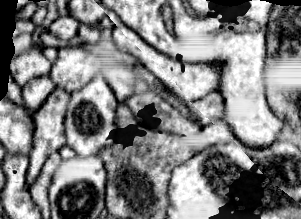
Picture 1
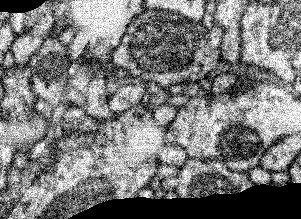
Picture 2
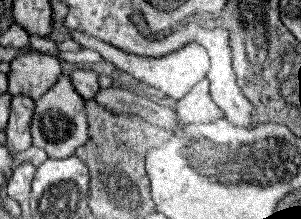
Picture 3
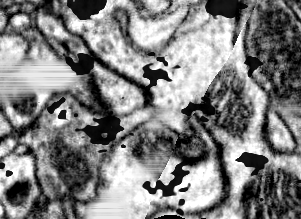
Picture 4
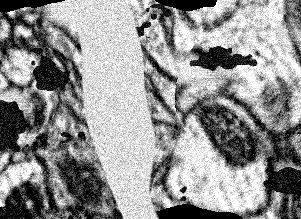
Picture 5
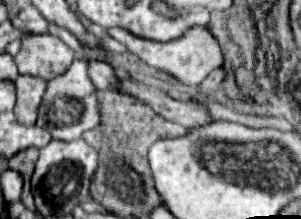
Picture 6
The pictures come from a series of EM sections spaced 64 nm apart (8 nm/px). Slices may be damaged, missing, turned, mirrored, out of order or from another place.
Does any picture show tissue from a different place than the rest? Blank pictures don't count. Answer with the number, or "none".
2

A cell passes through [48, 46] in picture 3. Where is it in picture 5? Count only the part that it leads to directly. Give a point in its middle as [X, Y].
[21, 32]

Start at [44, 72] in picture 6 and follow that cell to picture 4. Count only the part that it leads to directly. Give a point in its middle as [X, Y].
[11, 50]

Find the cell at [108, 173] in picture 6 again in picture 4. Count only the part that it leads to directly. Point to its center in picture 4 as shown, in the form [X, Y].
[67, 141]

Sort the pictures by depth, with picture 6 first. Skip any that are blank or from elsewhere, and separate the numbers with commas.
6, 3, 1, 5, 4

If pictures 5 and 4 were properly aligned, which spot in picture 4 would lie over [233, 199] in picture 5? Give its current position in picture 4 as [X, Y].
[199, 196]

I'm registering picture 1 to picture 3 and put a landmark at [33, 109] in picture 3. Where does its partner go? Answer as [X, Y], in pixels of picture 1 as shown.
[71, 105]

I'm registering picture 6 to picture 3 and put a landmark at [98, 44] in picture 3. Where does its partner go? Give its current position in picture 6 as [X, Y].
[110, 30]

